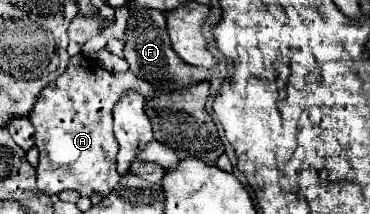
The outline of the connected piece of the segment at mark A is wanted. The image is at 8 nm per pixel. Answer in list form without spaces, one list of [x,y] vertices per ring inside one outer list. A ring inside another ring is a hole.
[[[71,57],[67,69],[63,75],[59,75],[53,83],[49,83],[41,95],[37,97],[33,109],[29,111],[29,121],[35,127],[35,145],[39,149],[39,165],[37,165],[37,187],[47,195],[57,195],[63,189],[75,189],[83,197],[91,197],[93,193],[99,193],[101,197],[107,197],[115,185],[119,183],[119,173],[115,169],[115,157],[119,151],[119,145],[113,135],[113,107],[117,101],[123,99],[127,91],[139,91],[145,99],[155,99],[157,91],[147,81],[141,81],[131,71],[127,73],[107,73],[97,61],[91,61],[87,57]]]

